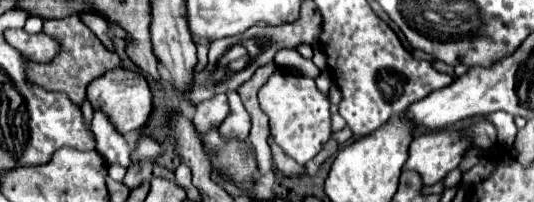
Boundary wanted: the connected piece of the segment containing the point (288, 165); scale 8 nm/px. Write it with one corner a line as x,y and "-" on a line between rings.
269,136
269,146
273,150
273,160
279,168
279,172
283,172
285,176
303,176
305,174
305,166
297,164
293,158
287,158
287,154
283,154
283,150
279,150
279,146
273,142
273,138

